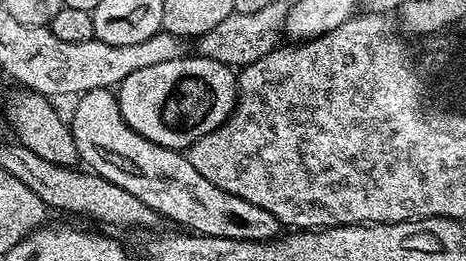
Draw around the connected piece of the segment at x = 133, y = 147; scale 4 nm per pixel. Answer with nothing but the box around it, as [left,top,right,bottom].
[70,88,281,240]

